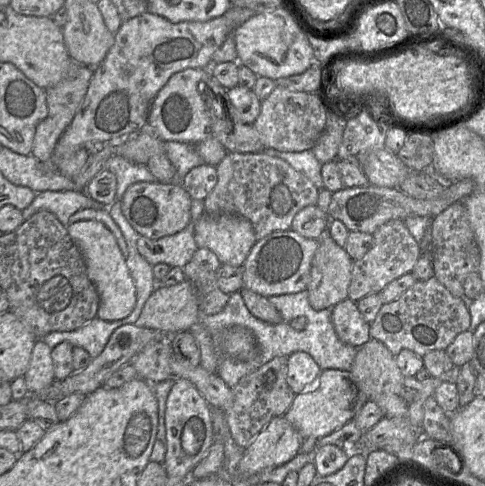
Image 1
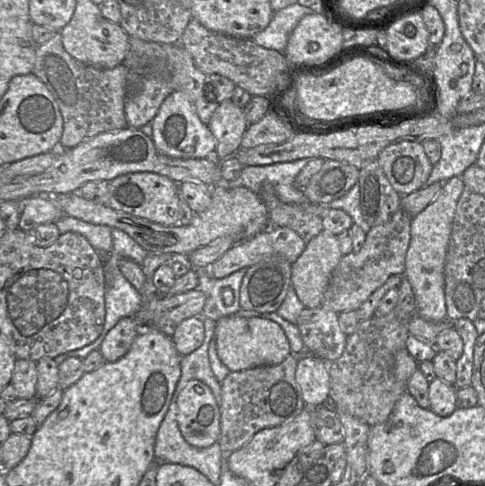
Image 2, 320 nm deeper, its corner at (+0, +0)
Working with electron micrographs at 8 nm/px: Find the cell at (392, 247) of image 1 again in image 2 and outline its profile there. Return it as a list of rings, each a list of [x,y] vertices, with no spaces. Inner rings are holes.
[[[400,208],[382,225],[373,226],[366,233],[363,247],[358,253],[343,255],[333,270],[324,292],[321,307],[341,313],[358,310],[368,297],[391,276],[403,275],[406,253],[410,244],[412,218]]]

